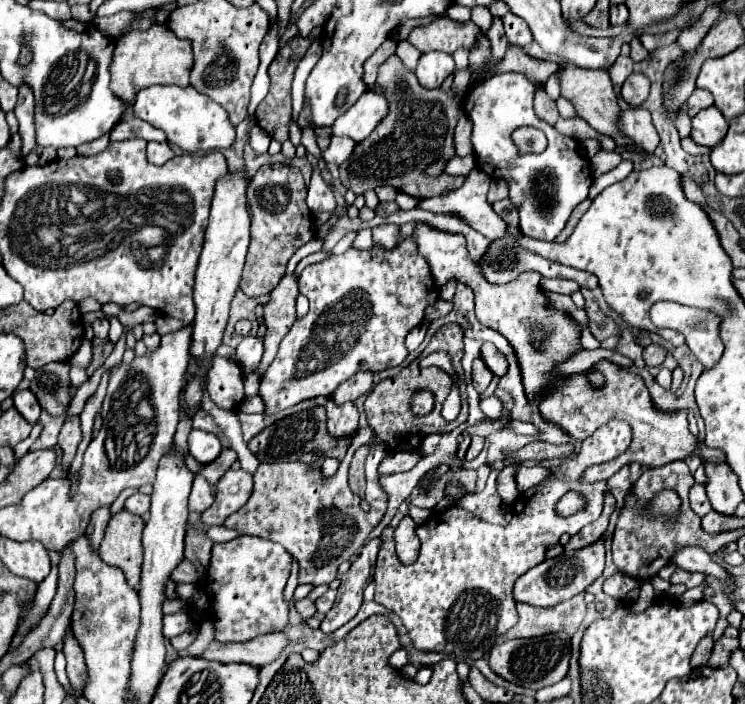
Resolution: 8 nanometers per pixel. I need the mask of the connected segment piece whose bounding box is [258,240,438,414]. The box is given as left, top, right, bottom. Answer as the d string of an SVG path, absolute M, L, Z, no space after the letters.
M404 240L400 246L396 246L396 248L392 248L392 250L388 250L388 248L384 248L384 246L380 246L380 244L372 244L372 248L368 248L368 250L350 248L348 252L344 252L344 254L340 254L340 256L338 256L338 254L328 254L322 262L316 262L316 264L304 268L304 272L302 272L300 278L298 278L298 288L300 288L300 294L304 294L304 296L310 300L310 312L308 312L302 320L296 320L296 322L294 322L294 326L290 328L290 332L286 334L286 338L280 342L280 350L278 350L274 362L270 364L268 372L262 376L260 392L258 392L258 394L262 396L268 414L274 414L274 412L284 410L284 408L288 408L288 406L294 406L294 404L298 404L298 402L302 402L302 400L306 400L306 398L330 396L344 380L348 380L352 374L356 374L356 372L360 372L360 370L378 372L378 370L386 370L386 368L392 368L392 366L402 364L402 362L406 360L406 356L408 356L408 350L406 350L406 346L404 346L406 334L408 334L414 326L418 326L418 324L424 322L424 310L426 310L430 304L434 304L434 302L438 300L438 286L436 286L436 282L432 280L430 266L428 266L428 262L418 254L416 244L414 244L412 240Z

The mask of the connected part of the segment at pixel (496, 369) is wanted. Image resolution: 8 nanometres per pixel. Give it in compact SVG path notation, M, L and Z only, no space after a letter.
M482 344L482 350L480 350L486 366L492 370L494 376L502 376L508 368L508 362L506 362L506 356L500 354L500 350L494 346L494 344Z

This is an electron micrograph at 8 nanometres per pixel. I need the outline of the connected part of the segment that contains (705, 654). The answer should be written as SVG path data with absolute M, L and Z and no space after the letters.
M706 636L704 640L700 640L700 644L696 646L694 656L692 656L692 666L694 666L694 668L706 666L706 664L708 664L708 658L710 658L710 654L712 654L712 648L714 648L712 636Z

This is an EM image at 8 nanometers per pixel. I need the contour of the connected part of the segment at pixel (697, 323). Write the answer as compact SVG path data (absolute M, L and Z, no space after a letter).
M656 302L650 308L650 320L654 326L658 328L672 328L678 330L686 336L686 344L690 348L690 352L696 356L696 360L706 368L714 368L718 364L718 360L722 358L722 340L718 336L718 316L706 310L698 310L698 308L690 308L690 306L680 306L676 302Z

